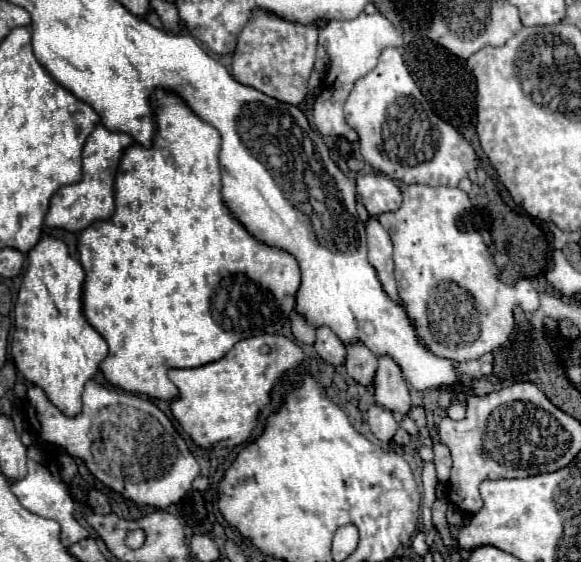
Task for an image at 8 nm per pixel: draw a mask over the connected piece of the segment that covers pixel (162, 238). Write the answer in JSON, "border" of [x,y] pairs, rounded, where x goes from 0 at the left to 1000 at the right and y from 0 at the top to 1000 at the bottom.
{"border":[[[267,158],[260,169],[260,187],[267,194],[267,244],[260,262],[246,262],[243,254],[229,254],[215,265],[212,283],[205,290],[205,304],[198,315],[198,379],[184,393],[164,393],[136,418],[136,464],[146,482],[143,504],[143,557],[150,575],[184,607],[188,632],[174,646],[174,660],[181,674],[222,699],[246,699],[263,710],[294,714],[305,706],[301,685],[287,674],[291,653],[346,653],[353,646],[380,639],[408,607],[422,600],[439,600],[449,593],[480,593],[491,571],[497,568],[501,553],[508,553],[508,525],[518,507],[518,482],[511,461],[480,440],[466,440],[446,425],[439,425],[418,397],[391,372],[380,351],[380,308],[377,308],[377,265],[380,265],[380,240],[373,230],[346,208],[339,208],[305,165],[291,158]]]}

